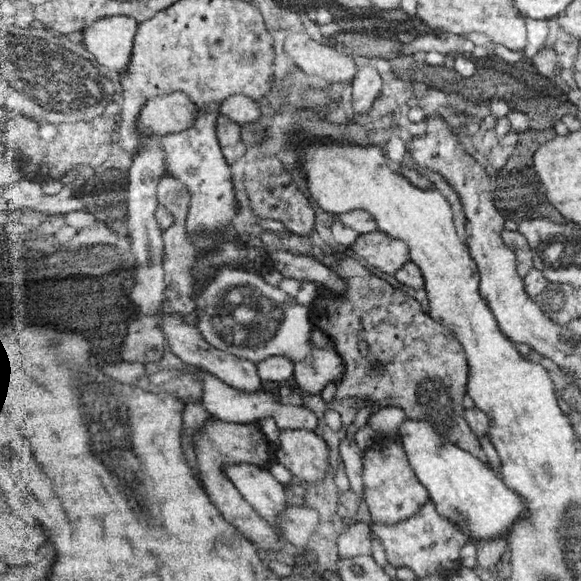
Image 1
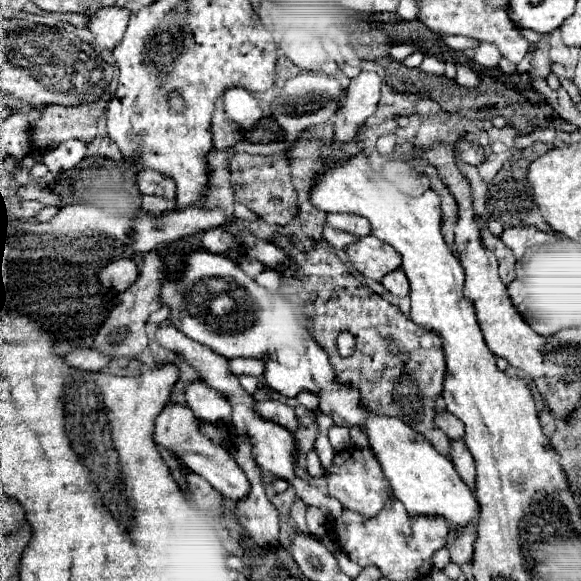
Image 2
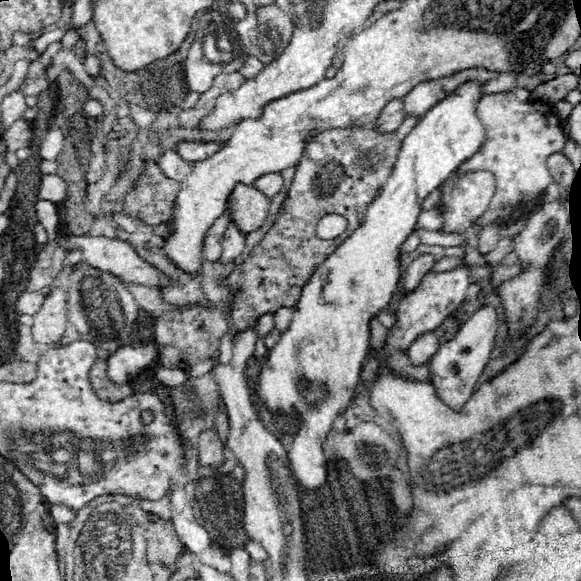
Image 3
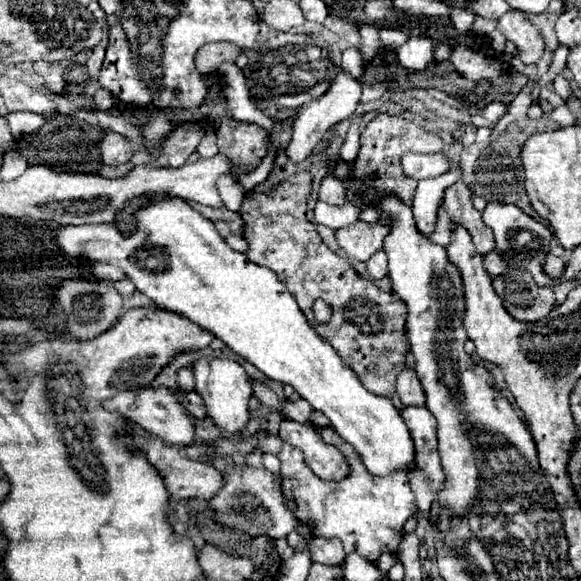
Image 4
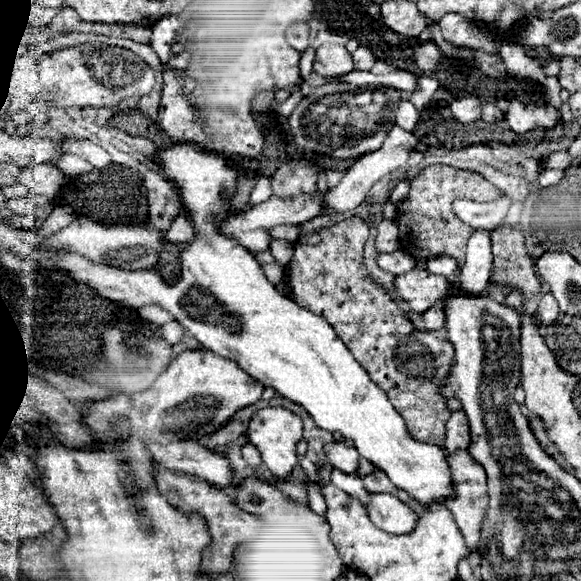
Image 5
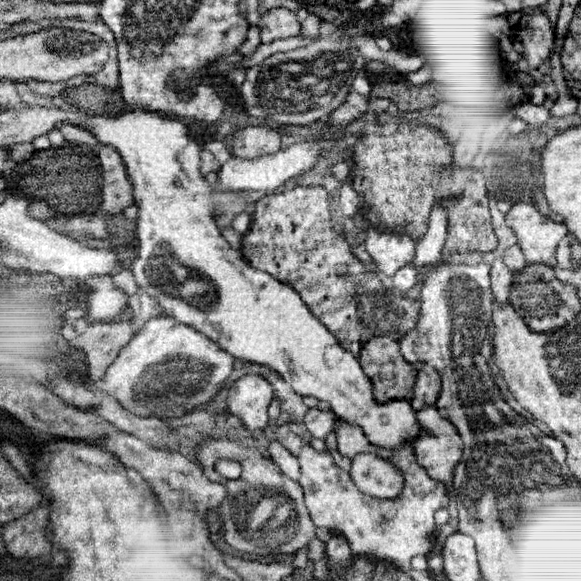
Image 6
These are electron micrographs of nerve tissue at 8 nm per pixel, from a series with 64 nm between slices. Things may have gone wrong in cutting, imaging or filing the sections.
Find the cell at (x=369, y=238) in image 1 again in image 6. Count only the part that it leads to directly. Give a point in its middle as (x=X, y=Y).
(x=392, y=252)

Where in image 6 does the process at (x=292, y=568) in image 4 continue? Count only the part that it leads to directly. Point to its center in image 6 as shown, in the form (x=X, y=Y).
(x=338, y=550)

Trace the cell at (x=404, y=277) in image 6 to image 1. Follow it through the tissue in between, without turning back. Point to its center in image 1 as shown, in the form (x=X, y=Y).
(x=412, y=277)

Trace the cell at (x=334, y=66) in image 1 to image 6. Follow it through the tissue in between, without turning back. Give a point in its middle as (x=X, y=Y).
(x=277, y=24)

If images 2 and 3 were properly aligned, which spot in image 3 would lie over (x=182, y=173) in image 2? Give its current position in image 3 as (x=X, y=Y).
(x=193, y=417)

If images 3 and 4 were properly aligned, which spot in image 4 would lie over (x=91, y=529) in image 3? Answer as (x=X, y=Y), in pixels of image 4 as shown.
(x=77, y=12)

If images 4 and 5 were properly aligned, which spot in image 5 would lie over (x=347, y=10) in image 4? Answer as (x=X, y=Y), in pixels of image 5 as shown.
(x=400, y=58)

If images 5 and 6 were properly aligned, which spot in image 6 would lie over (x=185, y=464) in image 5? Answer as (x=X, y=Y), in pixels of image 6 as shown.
(x=158, y=436)

